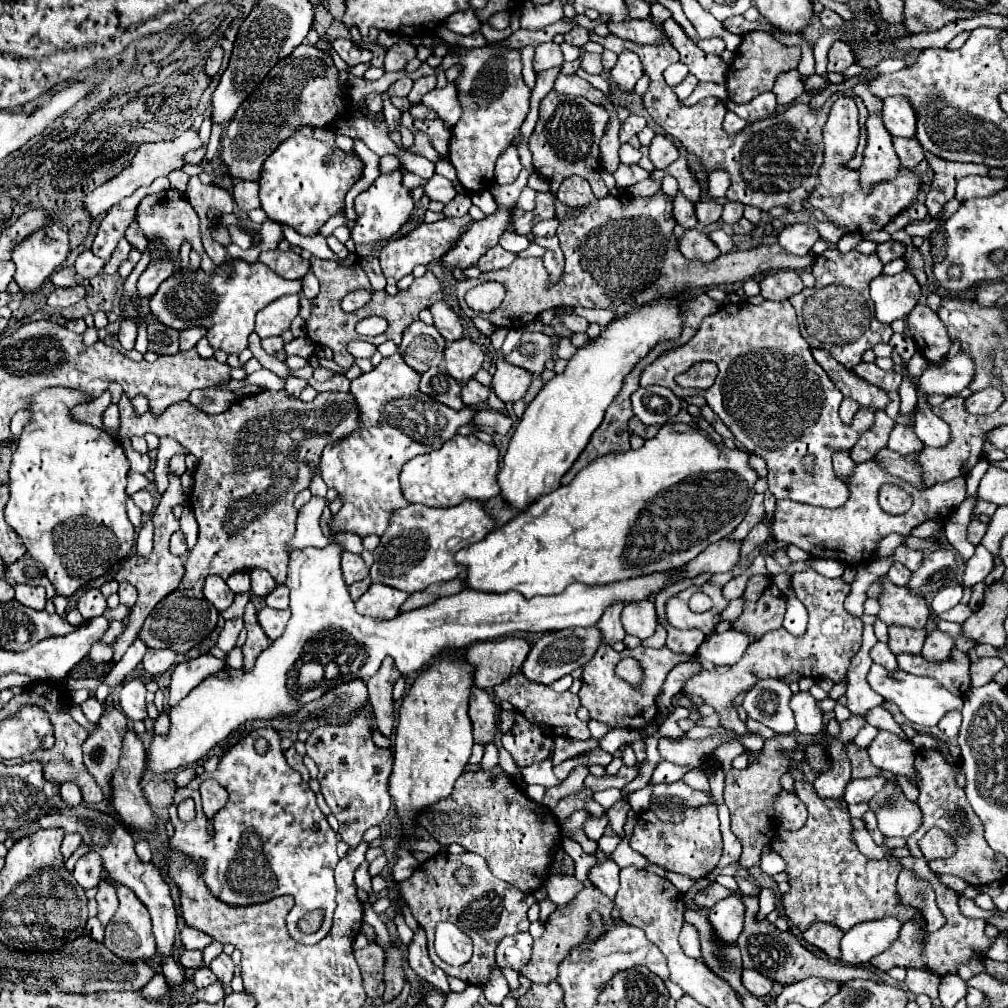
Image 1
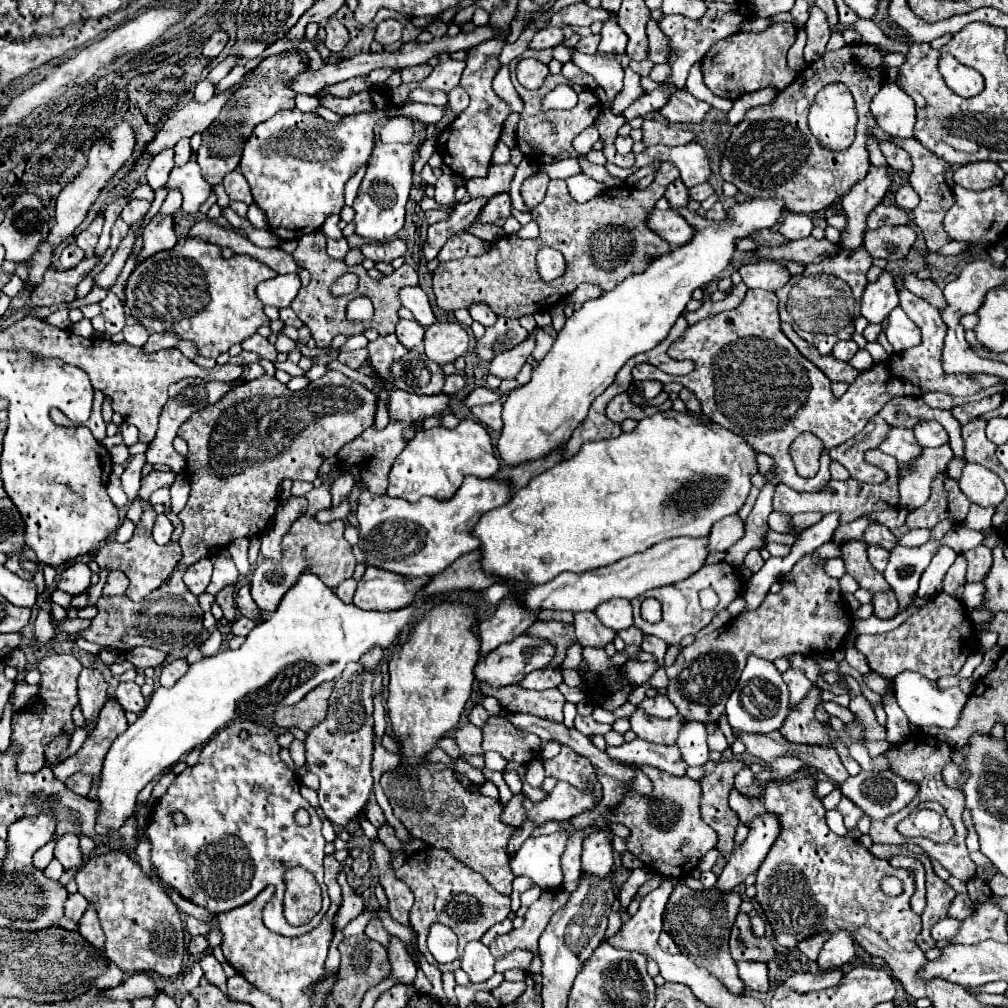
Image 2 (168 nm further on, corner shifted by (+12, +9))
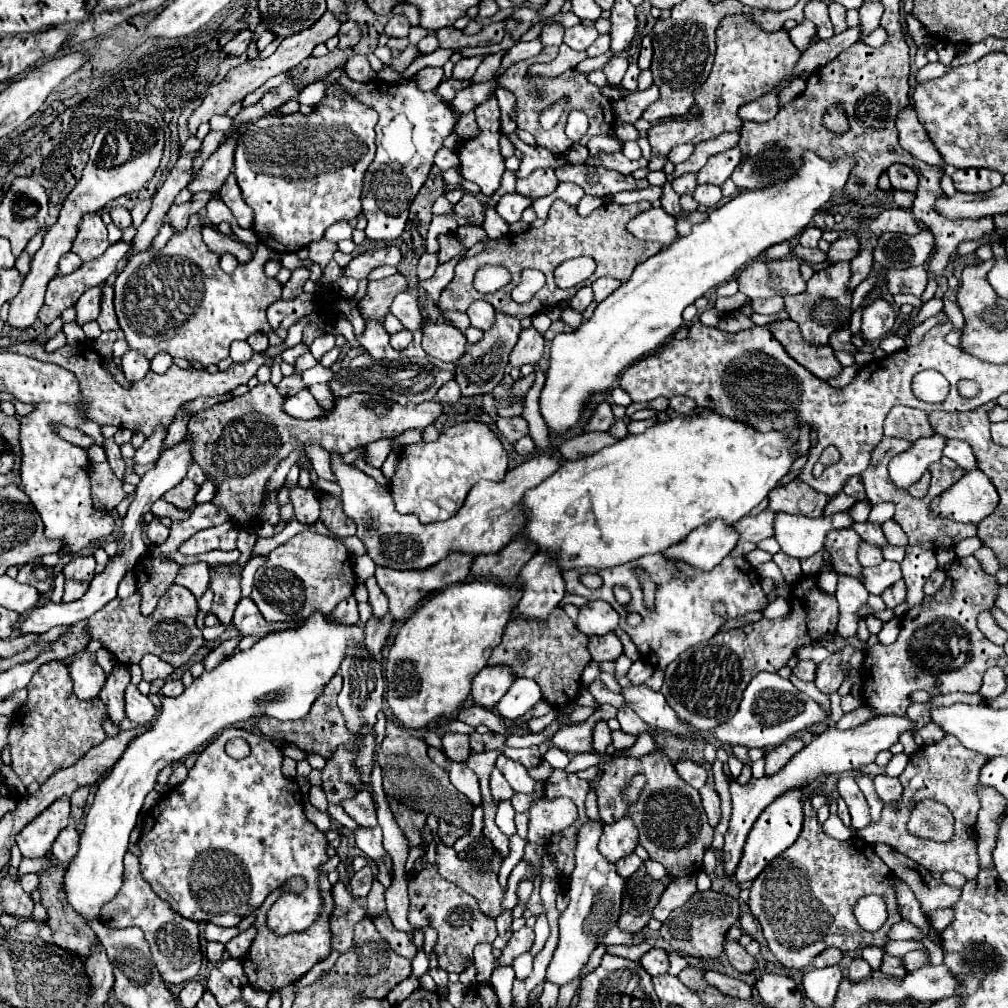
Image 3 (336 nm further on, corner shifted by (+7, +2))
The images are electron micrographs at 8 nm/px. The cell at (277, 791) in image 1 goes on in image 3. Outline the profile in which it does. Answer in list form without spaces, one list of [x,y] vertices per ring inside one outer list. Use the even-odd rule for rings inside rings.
[[[237,727],[225,729],[219,737],[213,739],[209,747],[205,747],[187,779],[171,789],[169,795],[165,793],[161,801],[149,811],[139,839],[141,873],[151,883],[155,893],[169,901],[169,905],[183,917],[203,923],[211,921],[221,927],[235,927],[235,917],[241,919],[251,915],[283,881],[291,879],[293,875],[303,875],[309,885],[303,891],[303,897],[297,897],[295,901],[295,911],[299,917],[291,917],[291,895],[283,895],[269,911],[271,931],[275,935],[301,933],[319,919],[323,909],[319,869],[325,865],[325,861],[329,861],[329,843],[325,833],[307,821],[299,785],[283,775],[281,763],[281,749],[273,741],[267,741],[267,737]],[[233,737],[243,737],[249,743],[249,757],[233,759],[225,753],[225,743]]]

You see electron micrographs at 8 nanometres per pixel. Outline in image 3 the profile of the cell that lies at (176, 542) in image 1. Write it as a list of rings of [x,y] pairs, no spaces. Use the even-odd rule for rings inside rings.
[[[153,519],[153,521],[147,525],[147,535],[149,535],[151,543],[155,543],[155,545],[165,543],[167,537],[169,537],[169,533],[171,533],[171,529],[165,527],[159,519]]]

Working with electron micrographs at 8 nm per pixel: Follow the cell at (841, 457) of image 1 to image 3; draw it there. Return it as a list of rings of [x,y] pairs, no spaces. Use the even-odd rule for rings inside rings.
[[[859,475],[851,477],[851,479],[845,483],[845,487],[843,487],[843,493],[845,493],[845,495],[851,495],[851,497],[855,497],[857,501],[865,499],[865,489],[863,489],[861,477],[859,477]]]

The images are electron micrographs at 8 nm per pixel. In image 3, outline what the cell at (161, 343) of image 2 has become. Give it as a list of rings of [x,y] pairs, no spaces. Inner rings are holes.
[[[129,349],[123,357],[121,357],[121,367],[123,367],[123,373],[125,373],[125,379],[127,381],[137,381],[137,379],[143,379],[147,369],[149,369],[149,363],[147,357],[143,357],[143,353],[135,353],[133,349]]]

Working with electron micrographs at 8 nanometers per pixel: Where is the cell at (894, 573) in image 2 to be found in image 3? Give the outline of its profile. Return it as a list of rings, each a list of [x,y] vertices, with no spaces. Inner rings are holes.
[[[883,561],[877,567],[863,569],[863,577],[865,577],[865,581],[863,581],[865,589],[873,595],[881,595],[887,587],[895,585],[895,581],[903,579],[901,565],[893,563],[893,561]]]

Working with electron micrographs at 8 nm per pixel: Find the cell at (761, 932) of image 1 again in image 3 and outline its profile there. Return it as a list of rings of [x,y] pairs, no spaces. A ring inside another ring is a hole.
[[[727,941],[725,945],[725,955],[729,963],[739,971],[739,973],[751,973],[757,967],[757,961],[753,955],[745,951],[745,947],[739,941]]]

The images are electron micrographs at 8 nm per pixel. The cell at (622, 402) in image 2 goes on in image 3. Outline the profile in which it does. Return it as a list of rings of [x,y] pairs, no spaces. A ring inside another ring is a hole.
[[[603,401],[603,403],[597,405],[597,411],[593,413],[593,417],[591,417],[591,421],[589,421],[589,425],[585,429],[587,431],[609,431],[611,423],[615,423],[611,405],[607,401]]]

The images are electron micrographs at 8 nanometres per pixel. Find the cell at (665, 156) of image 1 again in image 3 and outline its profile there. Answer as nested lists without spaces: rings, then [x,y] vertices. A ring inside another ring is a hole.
[[[725,17],[716,31],[717,51],[713,69],[707,77],[707,81],[695,89],[695,103],[701,109],[701,115],[691,117],[691,121],[663,121],[653,125],[647,131],[647,139],[651,143],[651,161],[649,169],[659,171],[663,169],[667,173],[667,181],[673,179],[673,163],[665,163],[669,151],[679,143],[701,143],[719,137],[721,133],[741,131],[741,119],[737,115],[739,107],[755,101],[769,91],[773,91],[785,77],[793,73],[795,63],[801,57],[801,51],[791,43],[789,35],[785,31],[777,33],[765,33],[761,31],[749,17]]]

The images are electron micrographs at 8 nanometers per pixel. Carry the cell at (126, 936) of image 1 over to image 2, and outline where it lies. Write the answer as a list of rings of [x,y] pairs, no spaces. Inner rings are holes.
[[[122,850],[86,862],[76,876],[78,892],[94,906],[106,934],[106,956],[126,974],[158,972],[176,976],[182,972],[186,942],[184,922],[168,892],[154,882],[136,860]]]

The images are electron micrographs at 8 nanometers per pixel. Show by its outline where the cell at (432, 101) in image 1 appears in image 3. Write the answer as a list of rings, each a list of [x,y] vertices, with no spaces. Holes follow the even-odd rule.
[[[469,57],[469,59],[461,59],[459,63],[455,63],[455,67],[453,67],[453,79],[469,79],[473,73],[475,73],[475,69],[477,69],[477,65],[481,63],[481,57]]]

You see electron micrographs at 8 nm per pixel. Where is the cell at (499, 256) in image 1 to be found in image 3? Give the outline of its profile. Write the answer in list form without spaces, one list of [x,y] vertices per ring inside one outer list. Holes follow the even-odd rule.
[[[443,233],[437,237],[441,251],[439,251],[439,263],[447,263],[453,257],[465,257],[467,249],[463,247],[463,243],[457,239],[457,235],[453,233]]]

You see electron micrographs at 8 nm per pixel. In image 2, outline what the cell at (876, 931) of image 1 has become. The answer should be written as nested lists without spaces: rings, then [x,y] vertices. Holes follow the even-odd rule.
[[[838,930],[824,944],[816,964],[820,970],[832,970],[844,966],[852,956],[854,956],[854,940],[850,938],[850,934]]]

